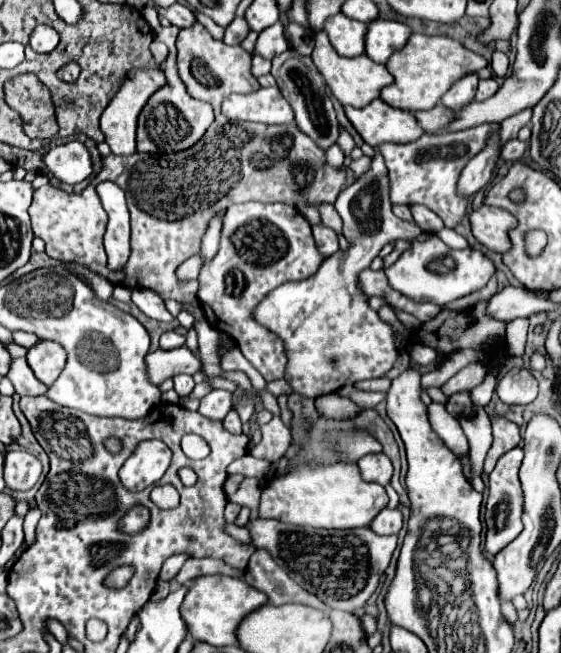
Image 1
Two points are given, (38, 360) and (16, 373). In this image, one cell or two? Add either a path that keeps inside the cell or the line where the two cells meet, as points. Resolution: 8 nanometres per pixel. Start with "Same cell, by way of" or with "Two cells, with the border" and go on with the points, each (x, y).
Two cells, with the border (26, 358), (29, 367), (37, 376), (37, 379), (48, 386)

